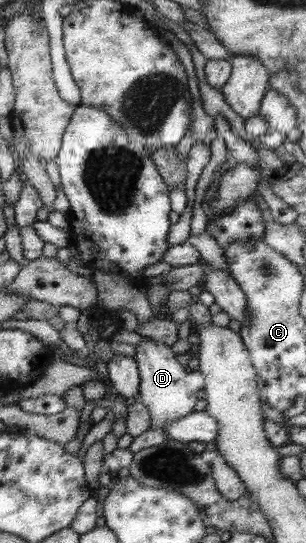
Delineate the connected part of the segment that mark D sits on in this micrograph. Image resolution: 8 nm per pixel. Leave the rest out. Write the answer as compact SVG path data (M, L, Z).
M153 340L137 343L135 361L138 363L141 385L137 398L149 410L153 427L161 427L176 419L184 418L194 410L200 394L189 391L185 379L187 371L178 363L173 349L166 344Z

